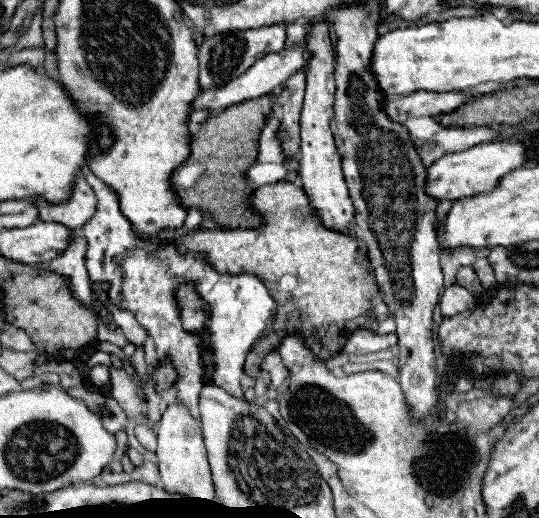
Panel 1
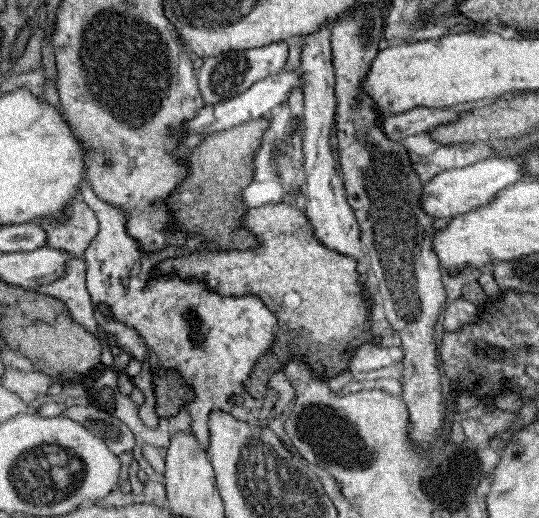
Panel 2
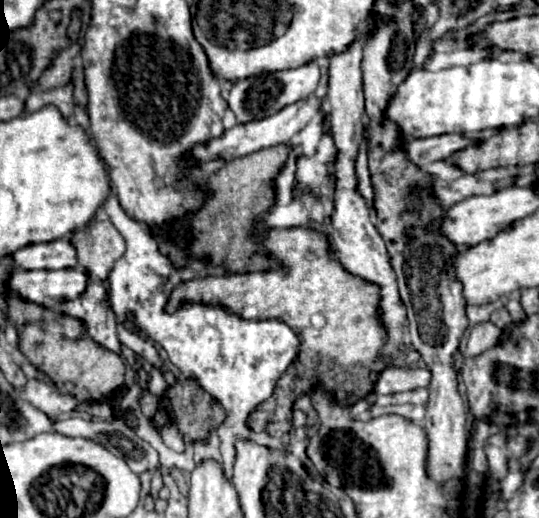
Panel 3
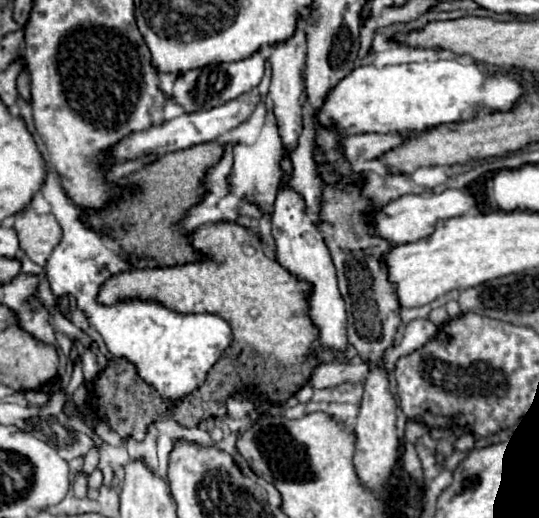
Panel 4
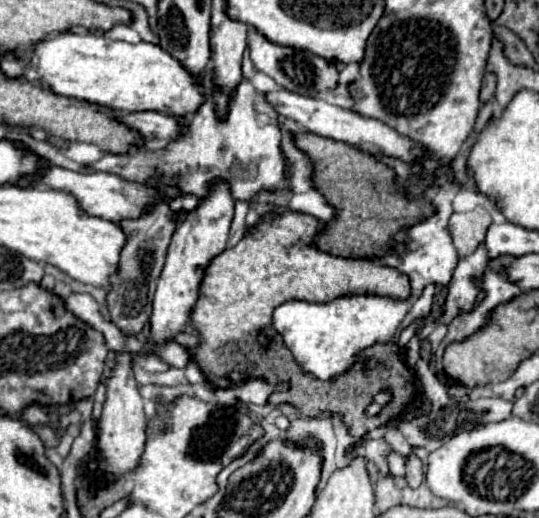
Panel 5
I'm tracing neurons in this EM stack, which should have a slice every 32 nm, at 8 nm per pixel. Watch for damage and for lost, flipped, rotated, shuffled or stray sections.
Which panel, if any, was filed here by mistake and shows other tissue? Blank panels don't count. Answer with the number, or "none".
none

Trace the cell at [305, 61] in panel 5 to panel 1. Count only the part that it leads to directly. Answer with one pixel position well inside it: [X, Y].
[227, 56]

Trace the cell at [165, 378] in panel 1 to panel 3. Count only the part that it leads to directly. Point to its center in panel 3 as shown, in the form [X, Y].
[197, 414]

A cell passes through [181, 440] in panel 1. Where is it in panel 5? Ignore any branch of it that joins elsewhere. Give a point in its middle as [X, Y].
[347, 501]

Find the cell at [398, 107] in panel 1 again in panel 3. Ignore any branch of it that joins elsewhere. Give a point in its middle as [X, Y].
[435, 110]

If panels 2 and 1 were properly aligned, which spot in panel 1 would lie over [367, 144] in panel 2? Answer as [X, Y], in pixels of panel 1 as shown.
[365, 127]

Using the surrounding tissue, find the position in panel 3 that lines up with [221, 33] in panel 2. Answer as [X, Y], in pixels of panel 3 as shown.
[252, 54]

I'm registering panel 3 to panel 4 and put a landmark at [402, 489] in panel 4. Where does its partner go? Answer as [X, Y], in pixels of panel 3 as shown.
[470, 490]

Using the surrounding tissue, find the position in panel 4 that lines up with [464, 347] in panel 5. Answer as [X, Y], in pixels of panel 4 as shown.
[35, 353]

